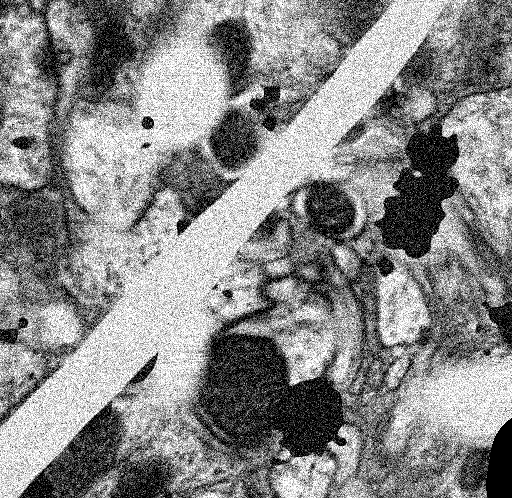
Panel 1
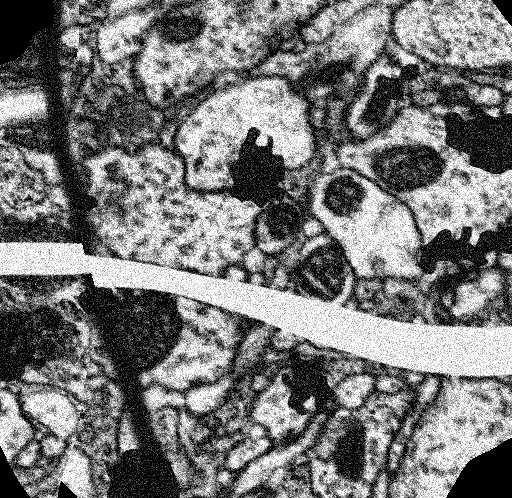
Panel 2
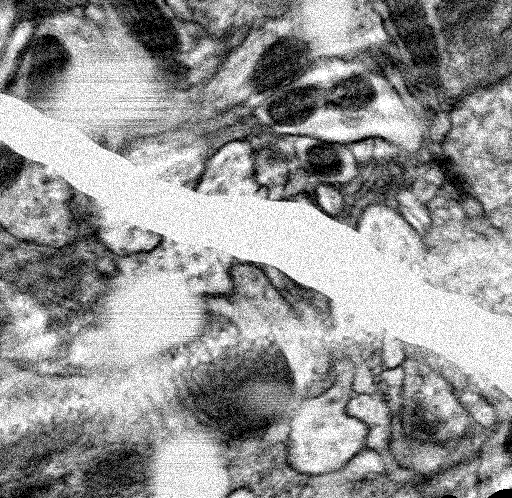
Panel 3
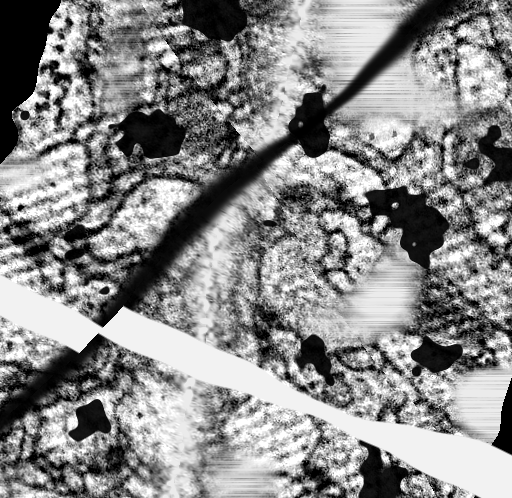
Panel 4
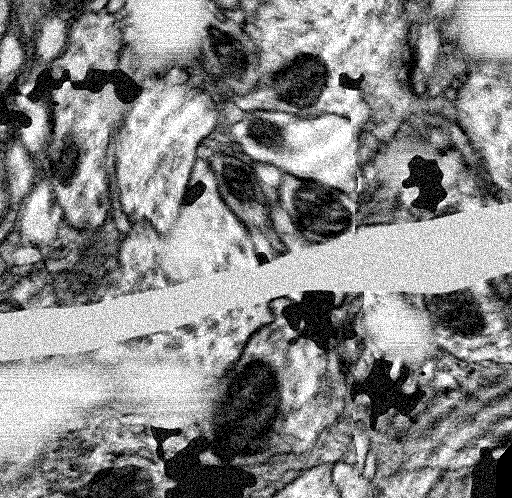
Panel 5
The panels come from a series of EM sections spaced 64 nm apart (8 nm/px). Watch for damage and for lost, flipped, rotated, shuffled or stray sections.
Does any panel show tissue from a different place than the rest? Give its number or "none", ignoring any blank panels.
4

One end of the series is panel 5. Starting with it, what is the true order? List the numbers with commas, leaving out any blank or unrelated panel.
5, 2, 1, 3

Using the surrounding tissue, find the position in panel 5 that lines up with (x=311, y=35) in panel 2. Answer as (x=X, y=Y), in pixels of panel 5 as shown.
(x=132, y=48)

